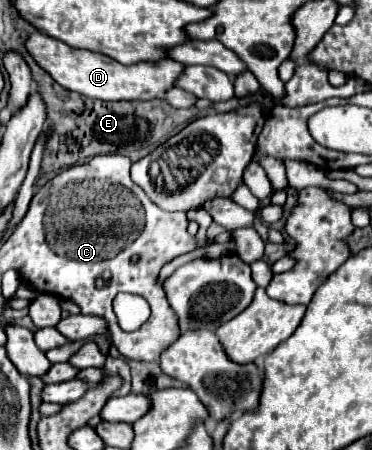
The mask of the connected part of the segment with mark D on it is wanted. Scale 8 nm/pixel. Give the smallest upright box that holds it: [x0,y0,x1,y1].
[27,32,185,100]

